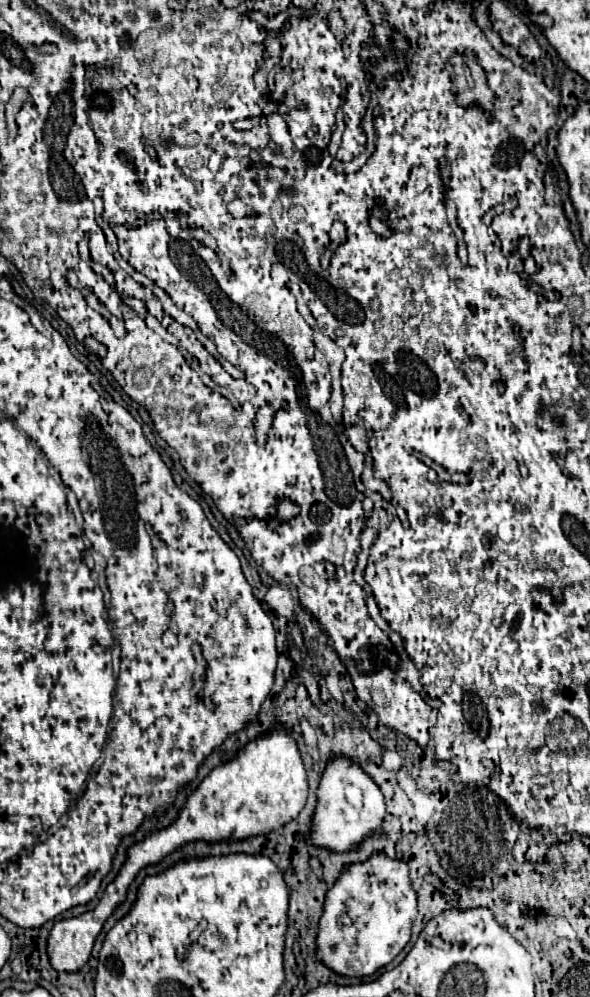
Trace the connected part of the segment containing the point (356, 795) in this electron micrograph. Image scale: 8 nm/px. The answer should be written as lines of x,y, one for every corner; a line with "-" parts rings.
335,758
325,768
323,780
317,790
317,806
311,818
311,844
317,848
331,848
333,852
351,852
363,844
363,840
371,838
373,832
383,824
383,794
377,784
363,772
363,768
347,758

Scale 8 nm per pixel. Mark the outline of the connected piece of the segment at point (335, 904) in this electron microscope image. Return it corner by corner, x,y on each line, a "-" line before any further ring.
375,854
363,864
353,864
343,870
333,890
327,892
317,930
319,960
339,976
373,976
405,948
415,916
417,894
409,886
409,868
405,862

